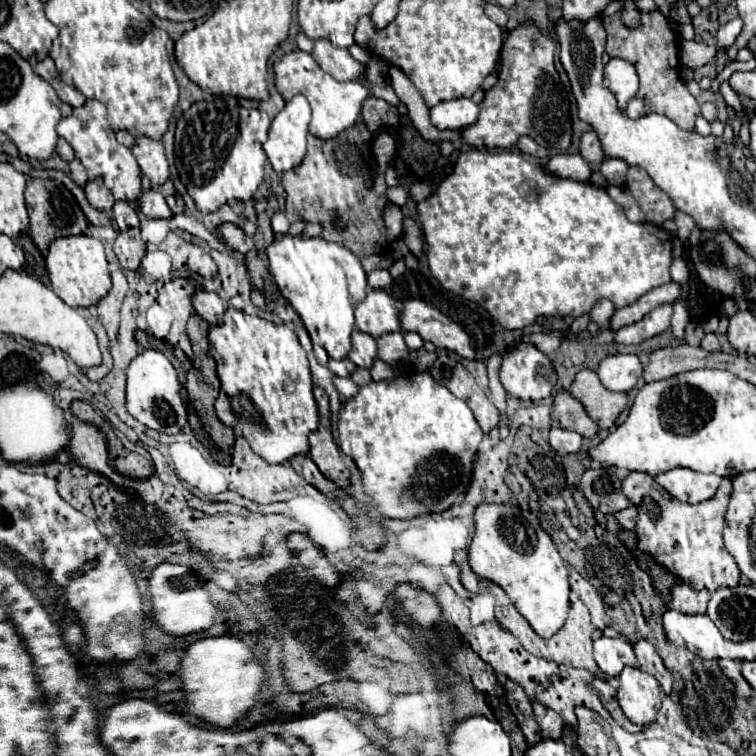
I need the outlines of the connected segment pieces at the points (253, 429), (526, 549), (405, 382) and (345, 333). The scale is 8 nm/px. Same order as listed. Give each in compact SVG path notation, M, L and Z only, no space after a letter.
M226 308L224 322L218 324L218 326L210 326L208 338L210 338L210 354L212 354L212 358L218 364L218 378L220 378L220 396L216 400L216 414L218 414L218 418L226 426L234 428L240 436L244 436L248 440L248 444L252 446L252 450L258 456L262 456L266 462L270 462L270 464L280 464L284 460L290 460L296 454L308 454L308 450L310 450L310 446L308 446L308 434L318 428L318 406L316 406L316 400L312 396L312 376L310 376L311 372L310 368L308 368L308 358L306 358L306 352L300 346L296 334L290 328L286 328L286 326L276 326L274 322L262 320L258 316L250 316L246 312L240 312L240 310L234 310L234 308Z
M480 504L474 510L476 530L468 546L470 568L494 584L498 584L516 610L530 622L540 638L556 634L568 614L568 566L558 554L552 538L540 526L540 520L530 510L520 510L514 504Z
M430 372L398 374L392 380L370 380L366 386L358 386L358 394L342 402L338 432L342 452L358 462L364 490L376 502L380 514L400 520L444 512L458 504L472 482L474 456L484 436L468 404L438 384Z
M282 234L272 240L272 244L266 248L268 254L268 270L272 274L274 284L278 286L280 294L286 298L286 302L300 314L310 338L314 344L322 346L328 356L342 360L350 352L350 334L354 330L354 306L364 300L368 282L366 282L366 272L360 264L360 260L342 244L328 242L322 236L314 238L304 238L304 234L290 236Z

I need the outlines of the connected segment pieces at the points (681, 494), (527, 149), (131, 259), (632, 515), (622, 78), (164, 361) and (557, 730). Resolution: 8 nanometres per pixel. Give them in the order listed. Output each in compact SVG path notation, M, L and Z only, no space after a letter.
M674 468L656 476L658 484L666 488L674 498L690 504L704 502L712 498L720 486L720 476L716 474L702 474L688 468Z
M522 136L518 140L516 148L520 148L522 154L530 154L530 156L536 156L536 158L546 158L548 156L548 150L544 146L540 146L538 142L534 142L530 136Z
M128 228L126 232L120 232L114 242L114 252L116 252L122 268L136 270L140 266L142 256L146 254L146 246L140 238L140 230Z
M630 506L626 510L620 510L618 514L614 514L614 520L624 528L624 530L634 530L636 526L636 506Z
M612 58L604 68L604 86L616 96L618 108L626 110L628 100L638 92L638 74L630 62Z
M142 350L128 366L126 372L126 408L128 412L146 424L148 428L154 428L158 432L176 434L184 428L186 420L186 408L180 396L180 382L176 378L176 370L170 364L170 360L158 352L158 350Z
M534 702L534 714L536 714L536 722L540 726L540 734L542 738L552 738L552 740L560 740L562 734L562 716L546 706L542 706L540 702Z

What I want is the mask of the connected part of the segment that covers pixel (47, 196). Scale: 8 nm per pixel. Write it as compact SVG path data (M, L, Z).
M30 178L26 186L26 208L30 216L30 234L34 244L42 254L48 254L48 246L52 240L70 234L82 234L88 226L84 212L80 210L76 198L58 182L46 178Z

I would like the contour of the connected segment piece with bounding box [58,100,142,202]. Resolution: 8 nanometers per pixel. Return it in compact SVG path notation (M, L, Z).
M88 100L84 106L74 108L74 112L68 118L62 118L58 124L58 134L68 140L68 144L74 148L76 158L82 162L82 166L88 170L88 180L102 178L104 184L112 190L116 200L138 200L142 192L140 184L140 166L130 152L130 148L116 142L114 130L106 122L106 106L98 100Z

